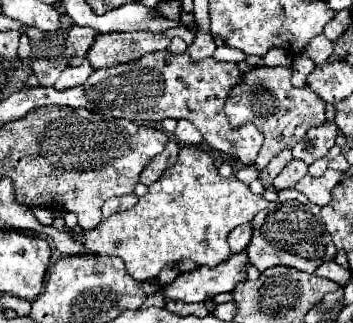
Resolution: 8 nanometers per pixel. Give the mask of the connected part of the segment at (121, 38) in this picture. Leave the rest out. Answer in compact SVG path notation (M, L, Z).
M110 32L98 36L86 52L86 60L92 68L106 68L138 60L148 52L166 50L168 44L170 40L158 32Z

